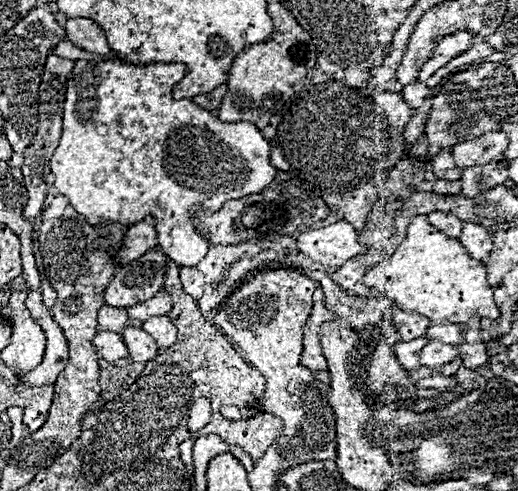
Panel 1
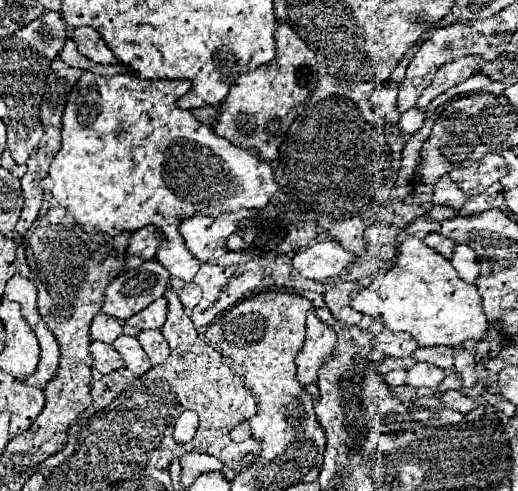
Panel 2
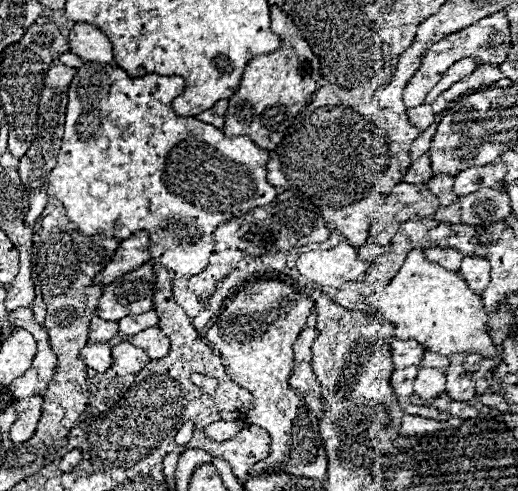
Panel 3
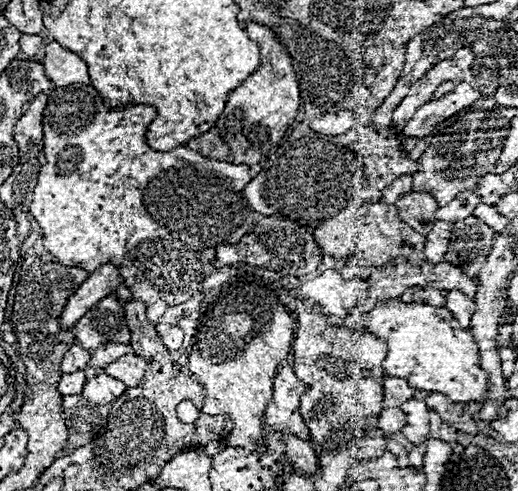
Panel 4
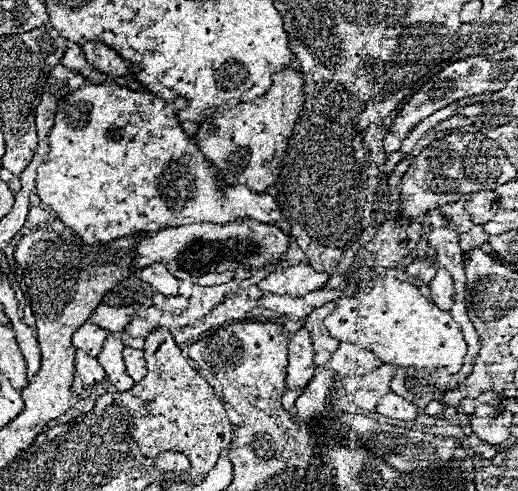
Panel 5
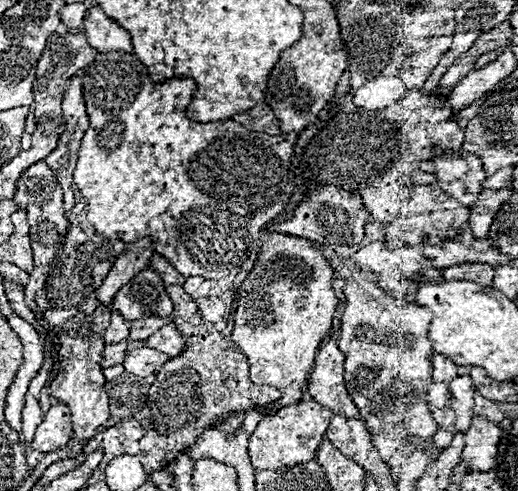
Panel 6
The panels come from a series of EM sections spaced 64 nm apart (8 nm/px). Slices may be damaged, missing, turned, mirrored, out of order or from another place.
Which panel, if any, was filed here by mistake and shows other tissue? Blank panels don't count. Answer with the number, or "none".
none

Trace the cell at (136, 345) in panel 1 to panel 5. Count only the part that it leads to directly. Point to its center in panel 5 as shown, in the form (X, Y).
(112, 358)

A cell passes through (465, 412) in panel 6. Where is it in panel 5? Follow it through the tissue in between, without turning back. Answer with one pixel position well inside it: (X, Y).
(392, 406)

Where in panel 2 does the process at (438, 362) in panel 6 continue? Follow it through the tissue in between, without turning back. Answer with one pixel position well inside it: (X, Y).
(396, 345)

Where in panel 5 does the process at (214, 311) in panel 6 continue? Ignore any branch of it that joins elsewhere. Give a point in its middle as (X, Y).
(170, 305)

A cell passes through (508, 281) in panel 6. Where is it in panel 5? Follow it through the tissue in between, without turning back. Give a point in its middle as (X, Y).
(443, 289)

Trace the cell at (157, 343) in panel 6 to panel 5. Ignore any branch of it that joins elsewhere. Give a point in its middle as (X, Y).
(135, 360)

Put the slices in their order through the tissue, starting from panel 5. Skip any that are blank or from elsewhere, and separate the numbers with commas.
5, 2, 1, 3, 4, 6

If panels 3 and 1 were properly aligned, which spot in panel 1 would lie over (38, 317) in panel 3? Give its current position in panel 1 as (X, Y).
(45, 309)

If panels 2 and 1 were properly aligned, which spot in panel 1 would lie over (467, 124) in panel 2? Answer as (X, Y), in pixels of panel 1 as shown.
(465, 97)

